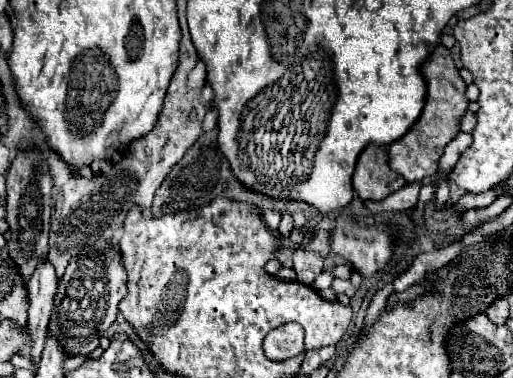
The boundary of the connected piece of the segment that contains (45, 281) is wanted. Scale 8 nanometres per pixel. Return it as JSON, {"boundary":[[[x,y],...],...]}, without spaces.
{"boundary":[[[48,256],[36,266],[32,278],[28,280],[28,298],[30,298],[30,308],[28,308],[28,330],[30,330],[30,340],[32,340],[32,360],[40,362],[40,354],[44,348],[44,338],[46,338],[46,326],[50,320],[50,312],[54,306],[54,296],[58,290],[58,278],[54,272],[54,266],[50,264]]]}

